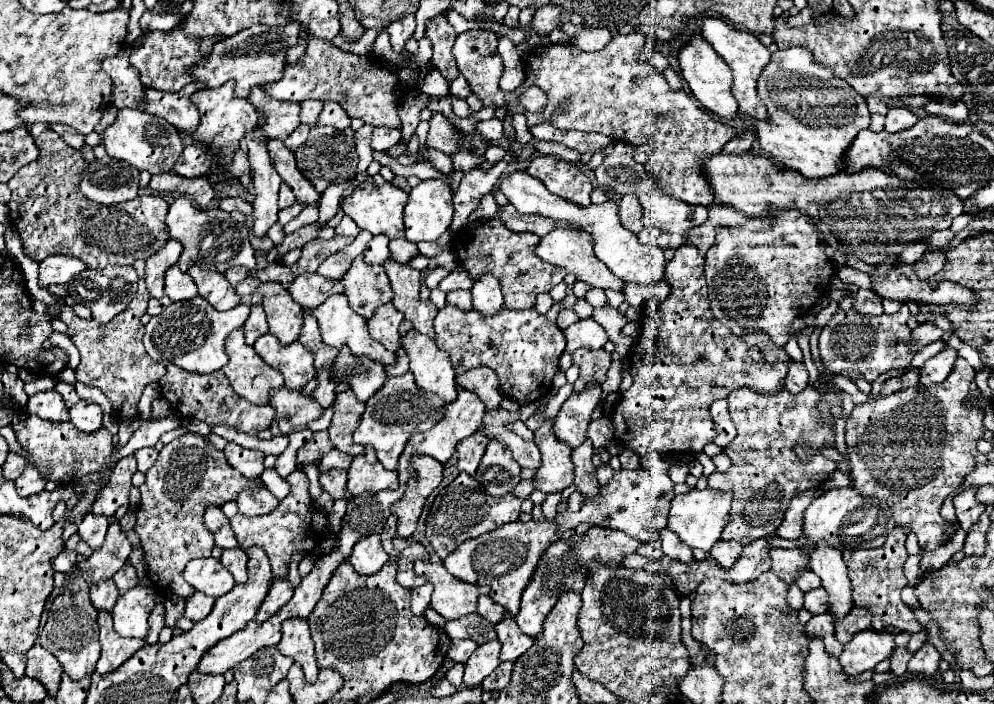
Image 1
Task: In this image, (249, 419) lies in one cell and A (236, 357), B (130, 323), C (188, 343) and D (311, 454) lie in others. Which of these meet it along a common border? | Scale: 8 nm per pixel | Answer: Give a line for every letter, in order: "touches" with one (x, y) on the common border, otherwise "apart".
A: touches (238, 393)
B: touches (163, 374)
C: touches (193, 371)
D: apart

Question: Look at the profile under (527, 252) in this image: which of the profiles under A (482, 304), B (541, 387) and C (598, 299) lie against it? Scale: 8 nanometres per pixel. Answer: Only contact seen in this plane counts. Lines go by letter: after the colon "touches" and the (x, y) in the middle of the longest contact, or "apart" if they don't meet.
A: touches (497, 281)
B: touches (518, 309)
C: apart

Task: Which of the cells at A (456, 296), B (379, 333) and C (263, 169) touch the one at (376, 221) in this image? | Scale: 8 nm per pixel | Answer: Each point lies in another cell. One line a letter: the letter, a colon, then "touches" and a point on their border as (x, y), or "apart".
A: apart
B: apart
C: apart

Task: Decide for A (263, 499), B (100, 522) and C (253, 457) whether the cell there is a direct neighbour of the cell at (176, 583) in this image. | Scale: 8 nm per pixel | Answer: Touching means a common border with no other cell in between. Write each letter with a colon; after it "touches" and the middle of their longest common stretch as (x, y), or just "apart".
A: touches (241, 491)
B: apart
C: touches (235, 468)

